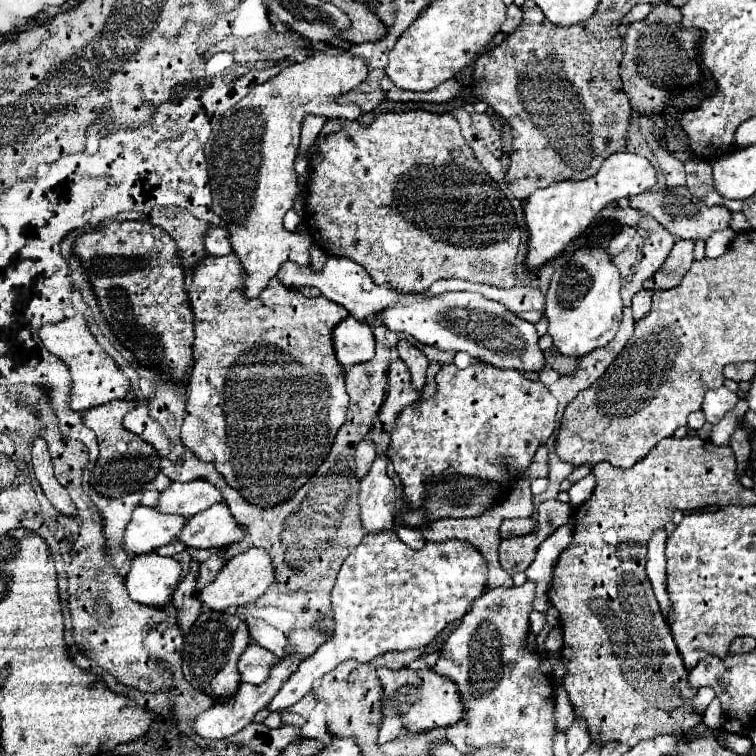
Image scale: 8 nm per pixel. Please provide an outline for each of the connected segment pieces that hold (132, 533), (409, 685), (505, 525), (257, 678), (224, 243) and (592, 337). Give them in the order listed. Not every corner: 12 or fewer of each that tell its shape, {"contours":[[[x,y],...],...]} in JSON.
{"contours":[[[138,506],[124,534],[130,554],[176,542],[188,518]],[[380,668],[380,744],[452,726],[460,690],[432,668]],[[504,520],[500,538],[530,534],[534,530],[530,520]],[[250,644],[240,658],[242,682],[262,684],[276,656]],[[214,226],[206,234],[208,254],[230,254],[228,230]],[[602,248],[560,266],[544,314],[554,346],[584,356],[622,316],[620,270]]]}

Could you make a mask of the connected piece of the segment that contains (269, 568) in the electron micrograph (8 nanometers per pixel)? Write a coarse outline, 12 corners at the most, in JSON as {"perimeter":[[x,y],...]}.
{"perimeter":[[262,548],[234,556],[200,600],[216,612],[256,602],[276,582]]}

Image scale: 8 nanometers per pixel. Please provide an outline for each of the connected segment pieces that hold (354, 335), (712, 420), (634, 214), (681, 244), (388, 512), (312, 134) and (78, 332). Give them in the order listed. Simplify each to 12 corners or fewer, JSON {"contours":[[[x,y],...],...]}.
{"contours":[[[346,316],[332,330],[344,366],[374,356],[372,330]],[[725,386],[704,396],[706,421],[717,424],[739,397]],[[614,208],[602,218],[614,218],[624,226],[636,226],[642,212],[636,208]],[[676,240],[646,290],[680,284],[694,262],[694,242]],[[378,456],[360,484],[362,526],[394,528],[396,484]],[[306,116],[300,156],[308,154],[326,118]],[[82,314],[44,324],[44,346],[72,374],[70,408],[124,400],[124,368]]]}

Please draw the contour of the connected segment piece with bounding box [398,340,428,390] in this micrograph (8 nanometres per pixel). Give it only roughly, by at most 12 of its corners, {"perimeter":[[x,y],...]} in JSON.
{"perimeter":[[406,340],[398,354],[408,364],[412,386],[422,390],[428,358]]}

